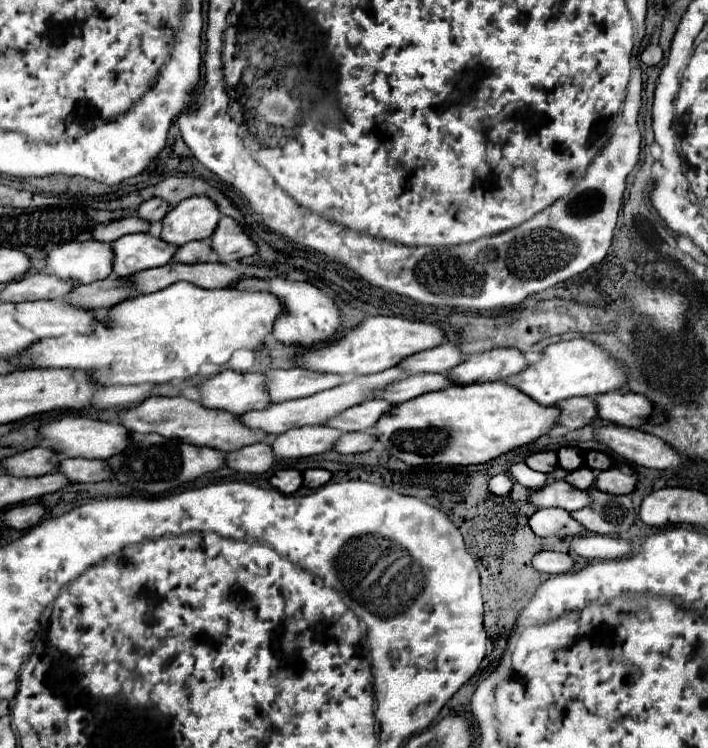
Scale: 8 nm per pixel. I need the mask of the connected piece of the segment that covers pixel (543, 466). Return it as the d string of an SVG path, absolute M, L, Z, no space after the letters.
M545 450L545 452L535 452L531 456L525 458L525 462L537 470L537 472L553 472L557 468L557 454L551 452L551 450Z

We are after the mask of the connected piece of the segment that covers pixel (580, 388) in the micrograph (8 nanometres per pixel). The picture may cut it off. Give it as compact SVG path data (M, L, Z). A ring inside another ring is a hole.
M575 338L569 342L549 344L543 350L539 362L527 366L523 372L515 376L509 376L507 384L515 386L535 402L543 406L551 406L559 400L573 398L573 396L597 396L603 392L621 390L625 384L625 372L619 364L615 364L611 356L607 356L603 348L599 348L589 340Z

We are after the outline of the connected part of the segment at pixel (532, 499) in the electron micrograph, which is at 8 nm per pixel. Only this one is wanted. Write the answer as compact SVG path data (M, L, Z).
M555 480L539 490L533 490L527 500L535 508L563 508L567 512L581 510L591 504L591 498L585 490L579 490L565 480Z

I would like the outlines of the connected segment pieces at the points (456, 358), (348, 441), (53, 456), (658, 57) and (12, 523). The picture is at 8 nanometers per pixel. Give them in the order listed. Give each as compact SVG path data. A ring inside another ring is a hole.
M441 344L423 352L417 352L415 356L407 356L407 360L401 360L397 366L407 370L409 374L423 374L423 372L441 372L445 374L459 362L463 362L463 352L455 344Z
M347 432L347 434L339 436L333 450L339 454L367 452L367 450L371 450L373 442L375 442L375 436L371 432Z
M31 448L5 458L1 464L11 476L43 476L57 468L63 456L49 448Z
M649 44L643 52L641 52L641 62L645 66L657 66L663 60L663 50L657 44Z
M23 504L23 506L11 506L3 512L1 520L5 526L15 530L27 530L33 524L37 524L45 514L45 508L39 504Z

